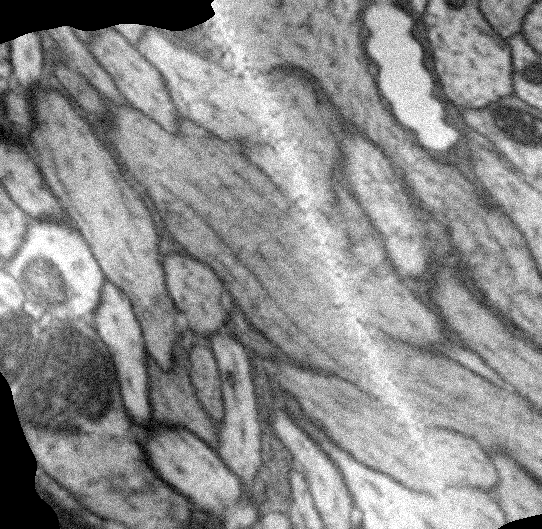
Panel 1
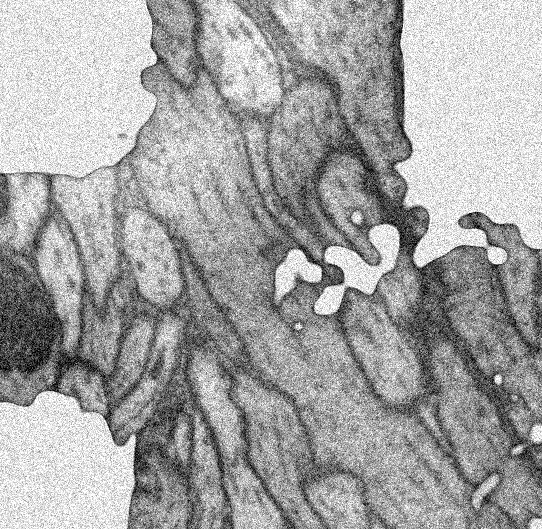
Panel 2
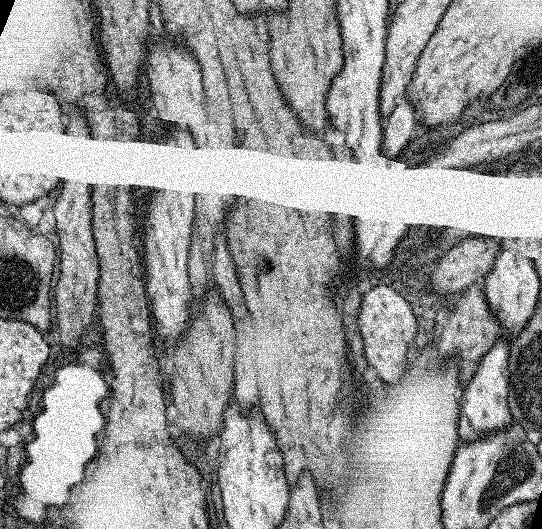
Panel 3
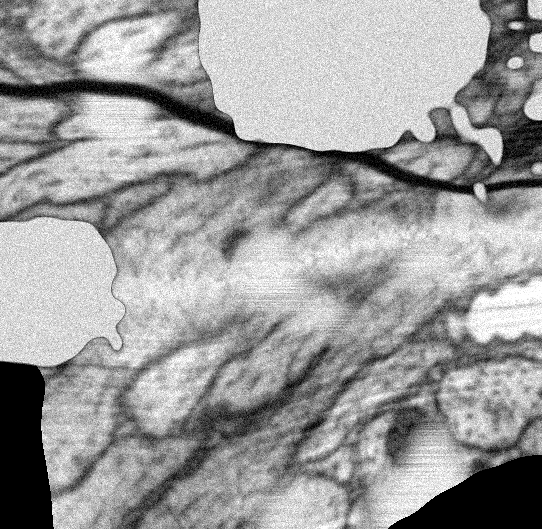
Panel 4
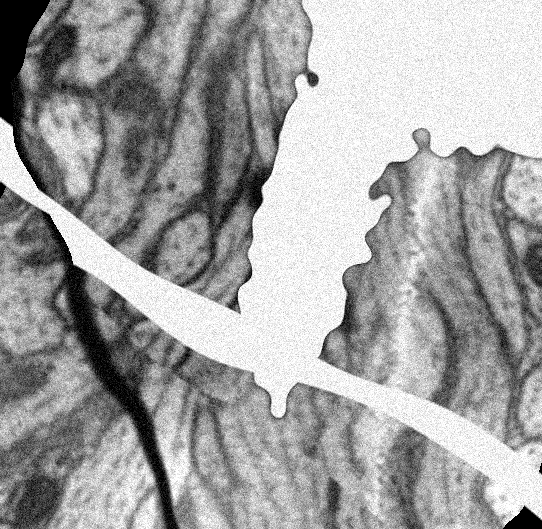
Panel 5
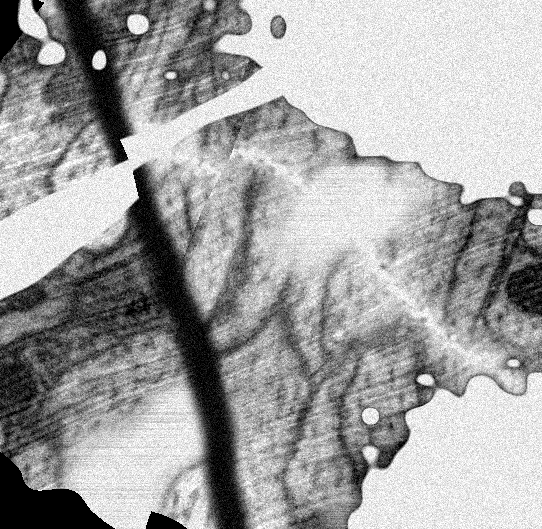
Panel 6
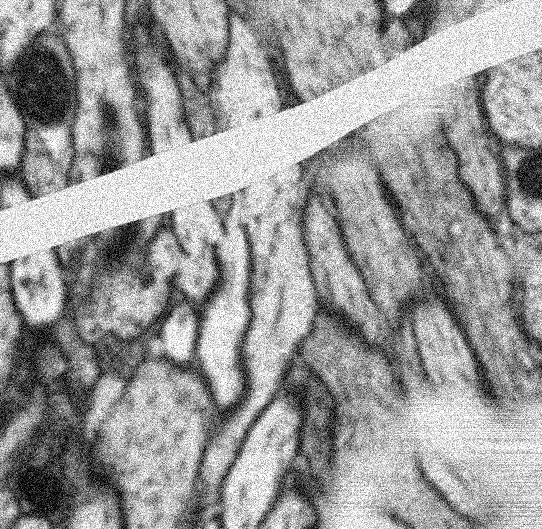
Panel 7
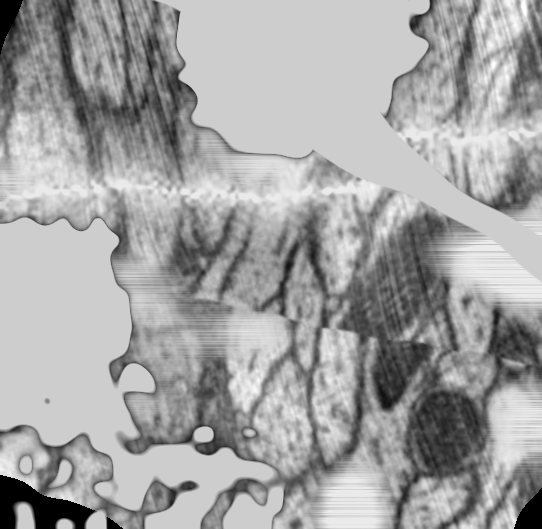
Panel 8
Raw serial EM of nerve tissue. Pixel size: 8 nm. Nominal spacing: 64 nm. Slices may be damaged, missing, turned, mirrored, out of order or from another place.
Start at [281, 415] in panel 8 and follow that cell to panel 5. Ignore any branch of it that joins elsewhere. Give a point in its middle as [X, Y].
[292, 40]

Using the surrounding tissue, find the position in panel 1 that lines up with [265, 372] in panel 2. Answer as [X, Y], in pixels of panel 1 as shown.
[316, 370]

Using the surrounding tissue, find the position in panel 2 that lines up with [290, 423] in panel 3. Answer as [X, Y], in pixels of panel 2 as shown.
[219, 137]

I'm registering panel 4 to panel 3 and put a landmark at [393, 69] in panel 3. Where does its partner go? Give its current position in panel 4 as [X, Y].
[23, 154]

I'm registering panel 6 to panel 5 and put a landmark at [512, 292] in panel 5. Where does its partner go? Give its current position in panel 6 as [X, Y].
[477, 297]

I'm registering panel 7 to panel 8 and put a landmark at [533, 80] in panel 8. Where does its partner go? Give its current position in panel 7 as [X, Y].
[39, 463]

